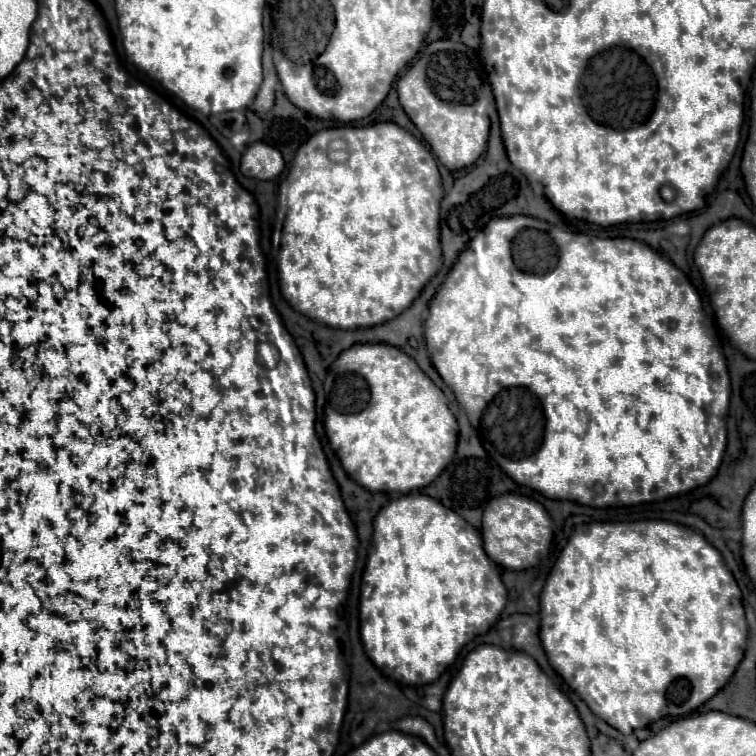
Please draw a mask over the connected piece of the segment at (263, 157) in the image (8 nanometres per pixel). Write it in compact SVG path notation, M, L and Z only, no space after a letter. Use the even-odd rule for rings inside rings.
M254 142L244 152L240 170L248 178L272 180L283 172L284 158L276 148L264 144L264 142Z

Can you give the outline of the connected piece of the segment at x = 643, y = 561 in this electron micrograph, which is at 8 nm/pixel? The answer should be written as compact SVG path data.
M641 520L634 522L616 522L616 524L580 524L574 530L572 542L562 550L556 560L544 590L540 594L540 640L548 654L550 664L560 672L572 690L588 704L592 714L622 734L632 734L636 728L644 728L650 722L656 722L664 716L686 716L688 712L702 706L710 700L734 674L736 666L744 656L744 646L748 638L748 626L742 594L730 570L726 568L720 552L695 530L665 520Z

